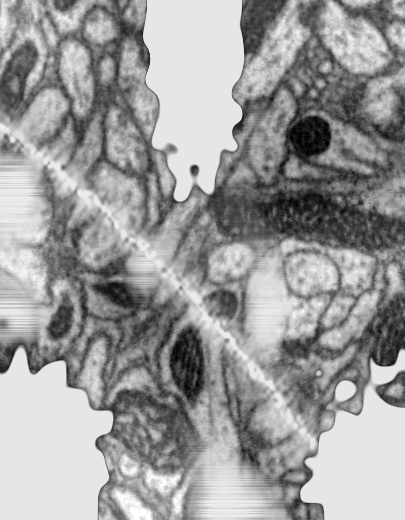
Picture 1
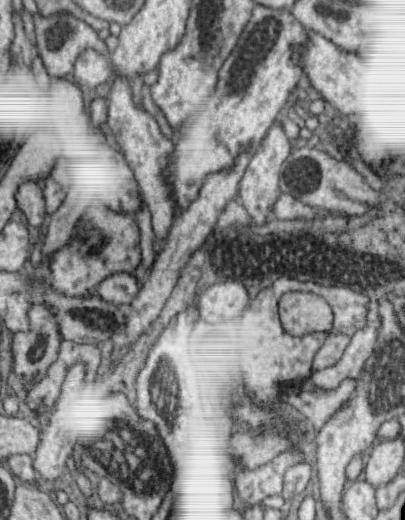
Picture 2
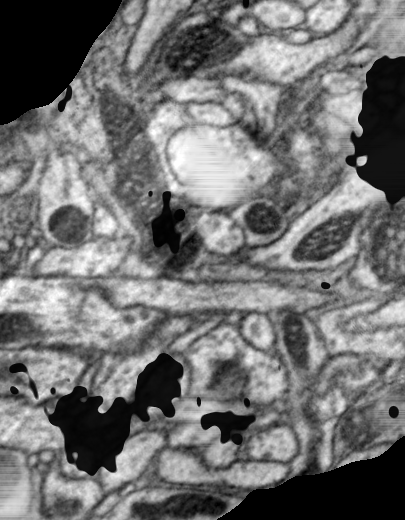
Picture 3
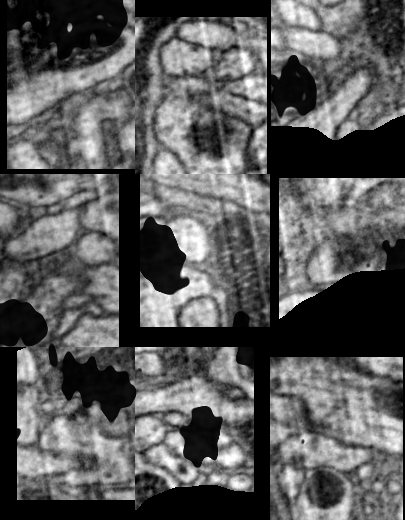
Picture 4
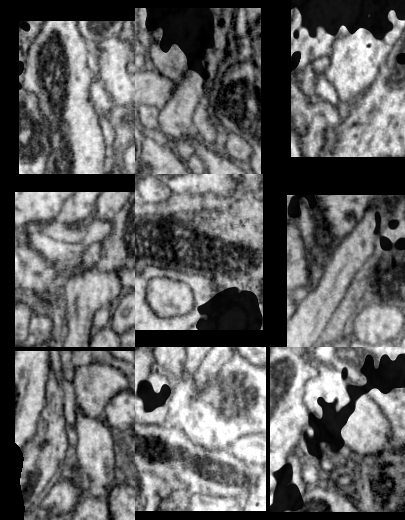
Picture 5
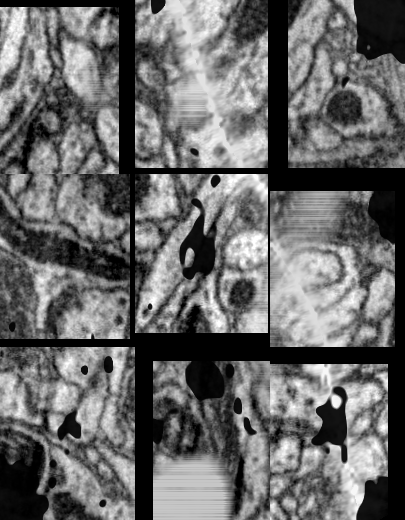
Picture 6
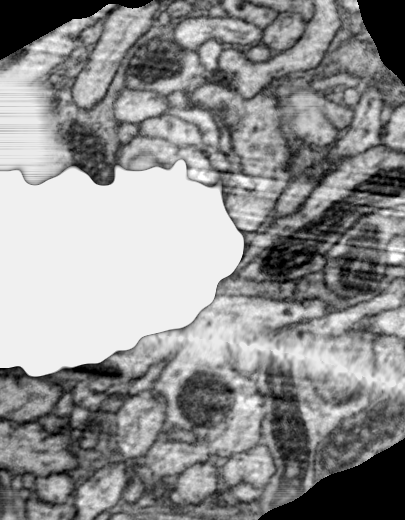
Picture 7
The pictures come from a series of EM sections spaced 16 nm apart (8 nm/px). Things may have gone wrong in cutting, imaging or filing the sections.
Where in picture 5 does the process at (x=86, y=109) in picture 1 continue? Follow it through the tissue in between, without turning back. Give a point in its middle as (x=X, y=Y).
(x=95, y=449)

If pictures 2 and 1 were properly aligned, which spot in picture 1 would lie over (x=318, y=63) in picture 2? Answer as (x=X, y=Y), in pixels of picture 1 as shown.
(x=327, y=24)

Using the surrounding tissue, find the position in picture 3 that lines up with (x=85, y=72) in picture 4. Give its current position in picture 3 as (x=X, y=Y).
(x=324, y=214)

